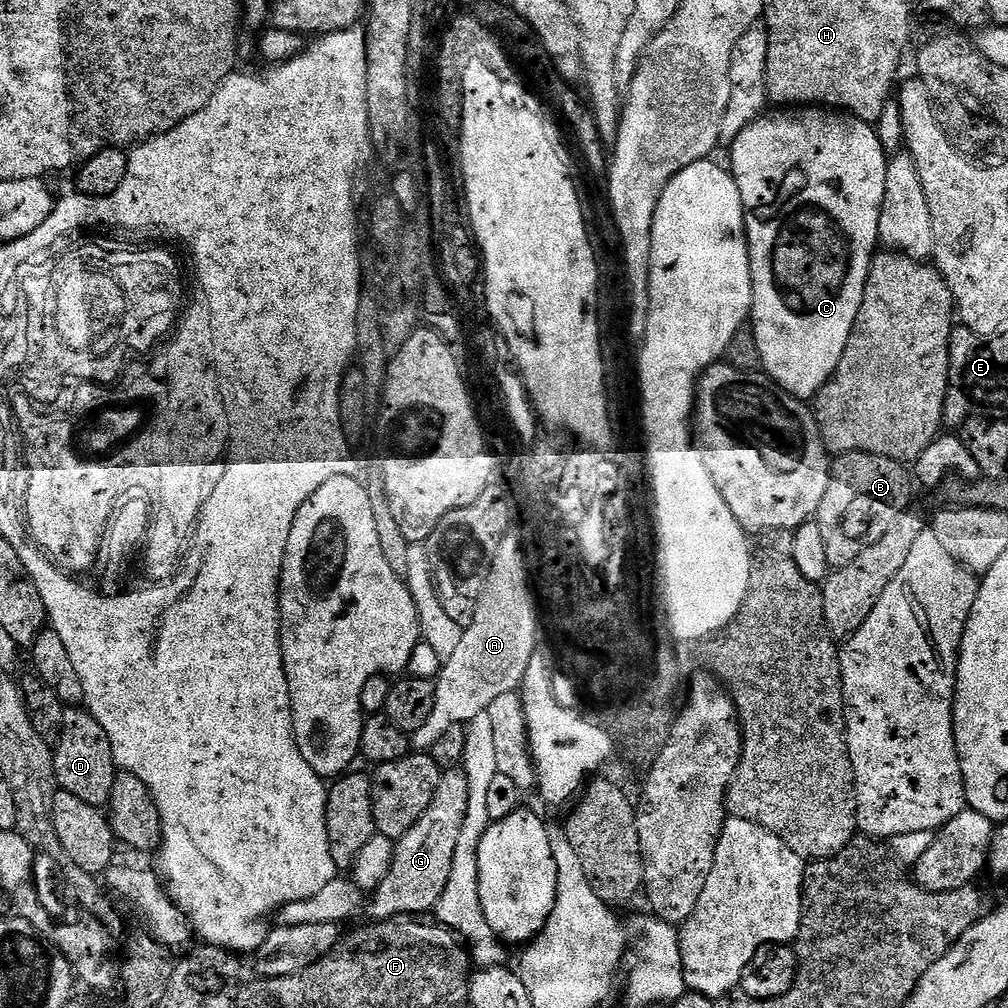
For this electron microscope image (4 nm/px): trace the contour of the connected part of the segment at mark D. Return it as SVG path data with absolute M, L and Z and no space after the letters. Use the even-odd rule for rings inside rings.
M65 707L64 717L62 718L62 730L54 751L54 774L56 775L59 791L74 794L77 798L82 798L82 802L90 802L90 806L103 809L110 798L110 790L114 790L114 778L118 769L116 759L112 753L112 747L110 746L110 738L106 738L106 730L102 730L98 718L94 718L87 707Z

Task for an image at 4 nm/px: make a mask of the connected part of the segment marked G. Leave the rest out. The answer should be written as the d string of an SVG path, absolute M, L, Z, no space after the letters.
M459 767L449 768L438 782L438 790L434 794L430 806L426 806L426 814L418 818L414 826L408 828L401 840L395 841L396 853L390 866L390 874L382 878L382 882L371 893L369 912L373 921L395 920L397 918L416 918L419 912L431 913L446 890L446 882L450 882L450 870L454 866L454 850L458 850L458 837L462 835L462 822L466 822L466 806L470 806L470 782L468 775Z

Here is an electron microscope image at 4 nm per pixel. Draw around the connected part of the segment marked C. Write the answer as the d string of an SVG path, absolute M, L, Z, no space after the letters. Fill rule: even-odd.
M796 106L791 110L776 110L773 116L765 114L750 126L746 126L742 134L738 134L736 141L730 145L730 152L730 171L736 180L738 194L742 194L744 207L744 234L748 237L748 257L752 275L750 327L758 342L760 363L776 387L808 402L820 393L824 383L834 374L838 362L842 362L846 342L850 342L850 330L854 330L854 322L862 306L868 271L880 238L880 207L886 194L886 170L890 156L884 151L873 125L862 122L857 116L837 114L823 106Z

